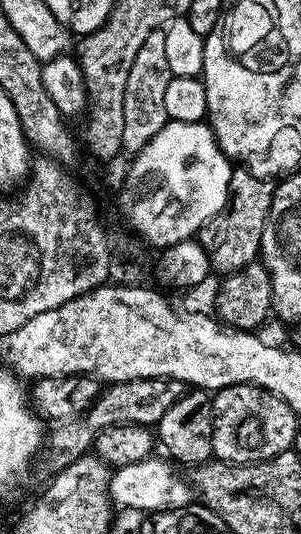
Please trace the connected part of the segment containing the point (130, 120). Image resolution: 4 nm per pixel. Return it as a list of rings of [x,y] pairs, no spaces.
[[[164,31],[148,34],[148,38],[140,45],[136,59],[132,62],[132,70],[128,73],[128,86],[124,86],[124,138],[123,149],[127,153],[139,152],[144,145],[152,142],[156,134],[160,134],[166,125],[164,110],[164,94],[170,81],[167,50],[164,47]]]

